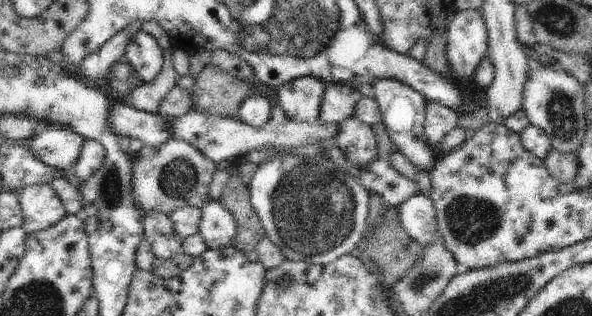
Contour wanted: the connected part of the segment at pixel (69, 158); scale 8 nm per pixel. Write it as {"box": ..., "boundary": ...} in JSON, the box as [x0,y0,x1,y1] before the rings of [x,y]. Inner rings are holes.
{"box":[27,123,85,172],"boundary":[[[50,123],[40,135],[28,141],[27,146],[36,159],[65,172],[78,161],[84,142],[85,137],[72,128]]]}

